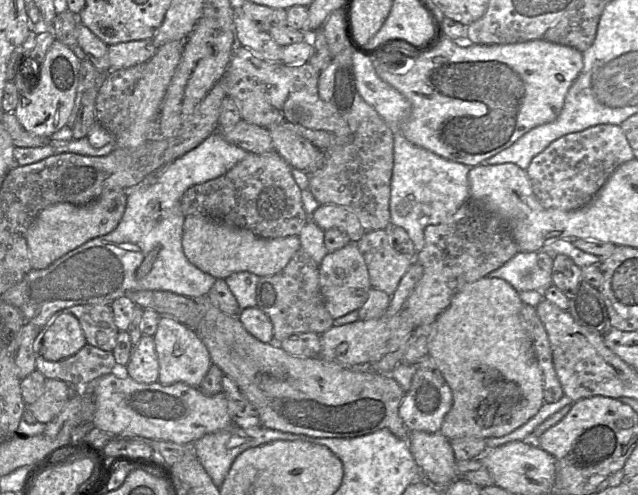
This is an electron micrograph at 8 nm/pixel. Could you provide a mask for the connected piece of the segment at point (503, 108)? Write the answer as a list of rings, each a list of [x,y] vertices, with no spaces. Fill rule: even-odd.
[[[443,36],[437,44],[423,52],[401,53],[394,48],[387,47],[379,54],[368,58],[373,59],[375,71],[380,79],[396,89],[410,102],[411,108],[409,117],[401,128],[401,133],[406,138],[406,140],[418,147],[427,149],[446,160],[457,162],[468,167],[480,165],[484,160],[510,147],[514,142],[516,142],[520,137],[529,132],[531,129],[554,121],[563,108],[565,97],[570,86],[578,77],[583,68],[582,52],[569,46],[548,42],[543,38],[508,45],[472,44],[468,47],[460,47],[455,44],[453,40]],[[382,54],[385,56],[384,69],[387,72],[387,76],[380,75],[378,71],[377,57]],[[394,58],[400,58],[401,67],[391,67],[389,61],[394,60]]]

